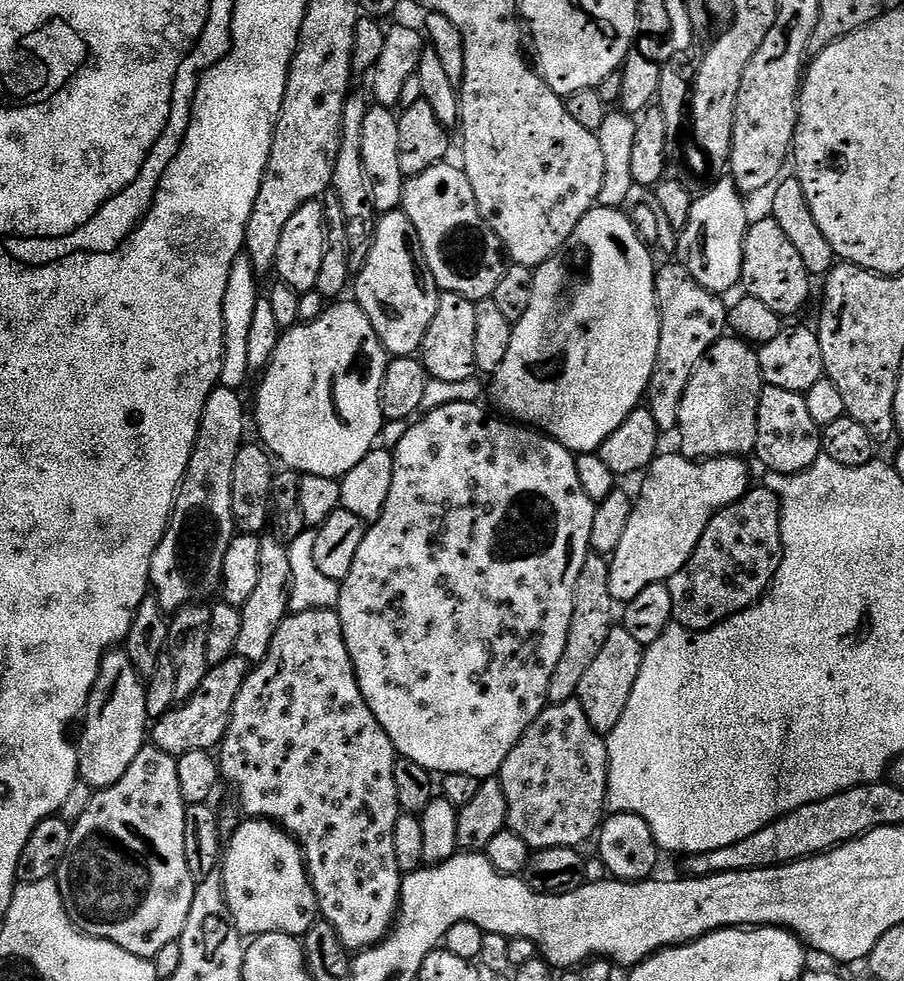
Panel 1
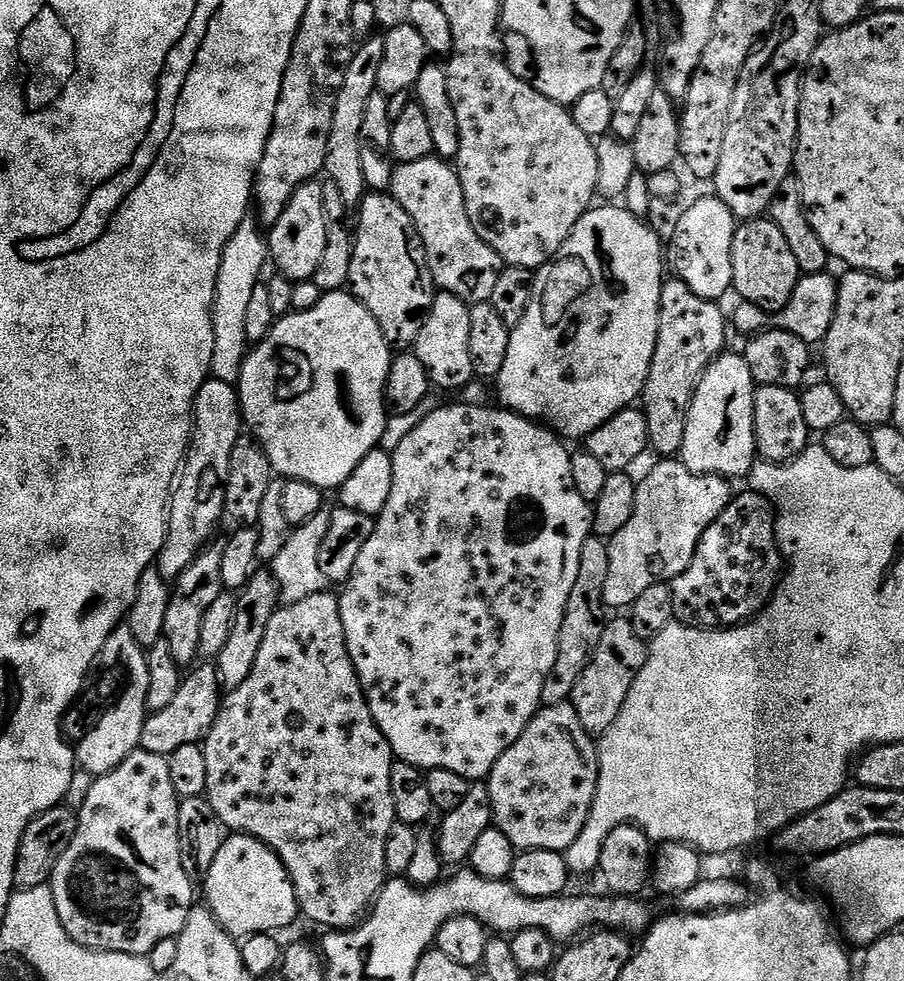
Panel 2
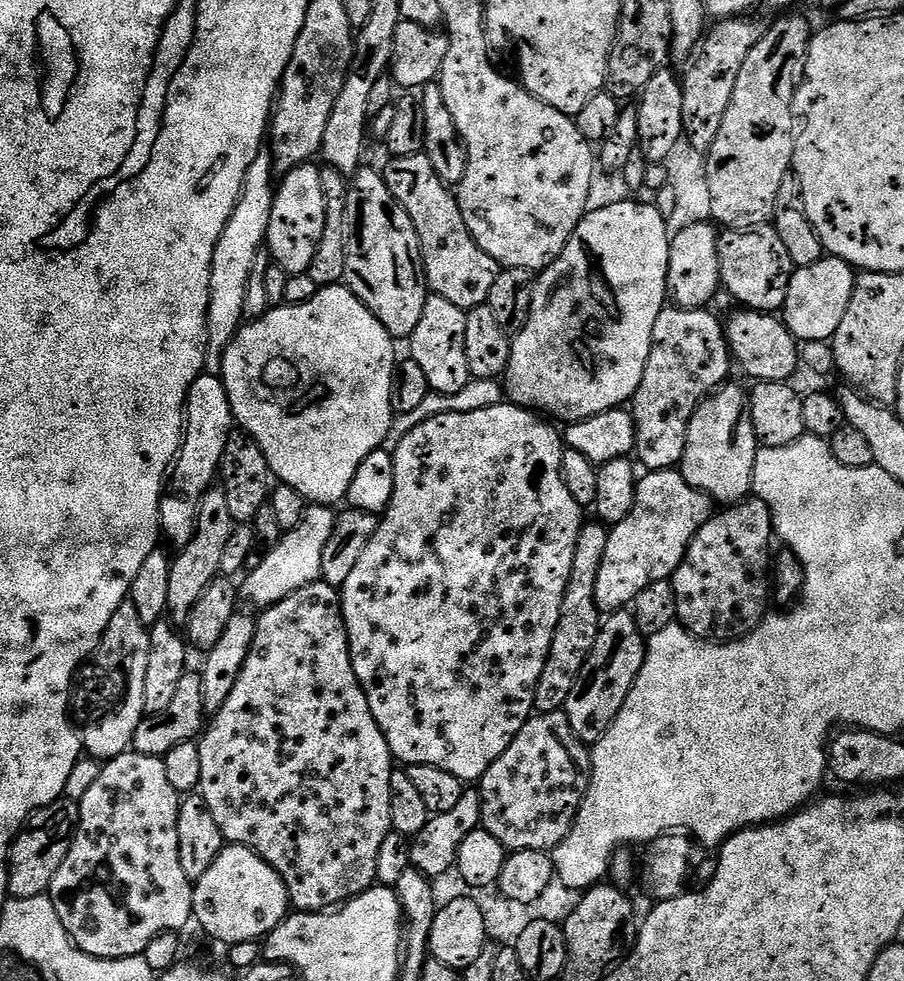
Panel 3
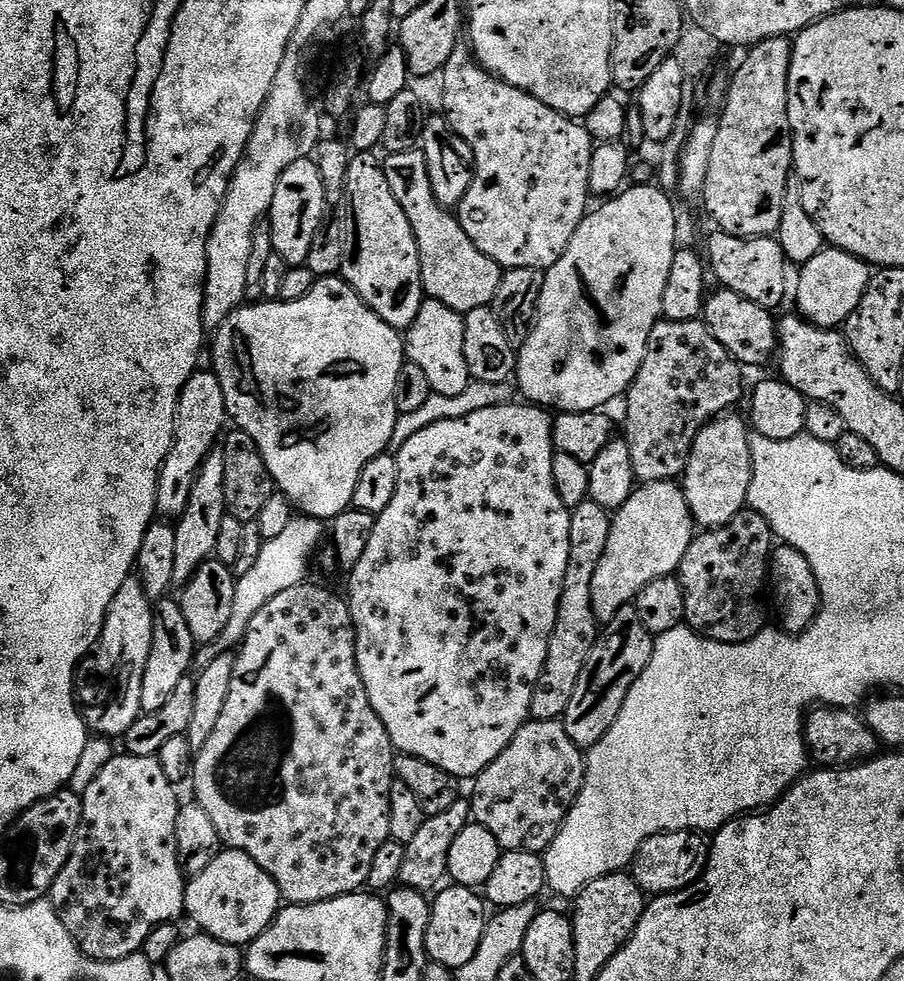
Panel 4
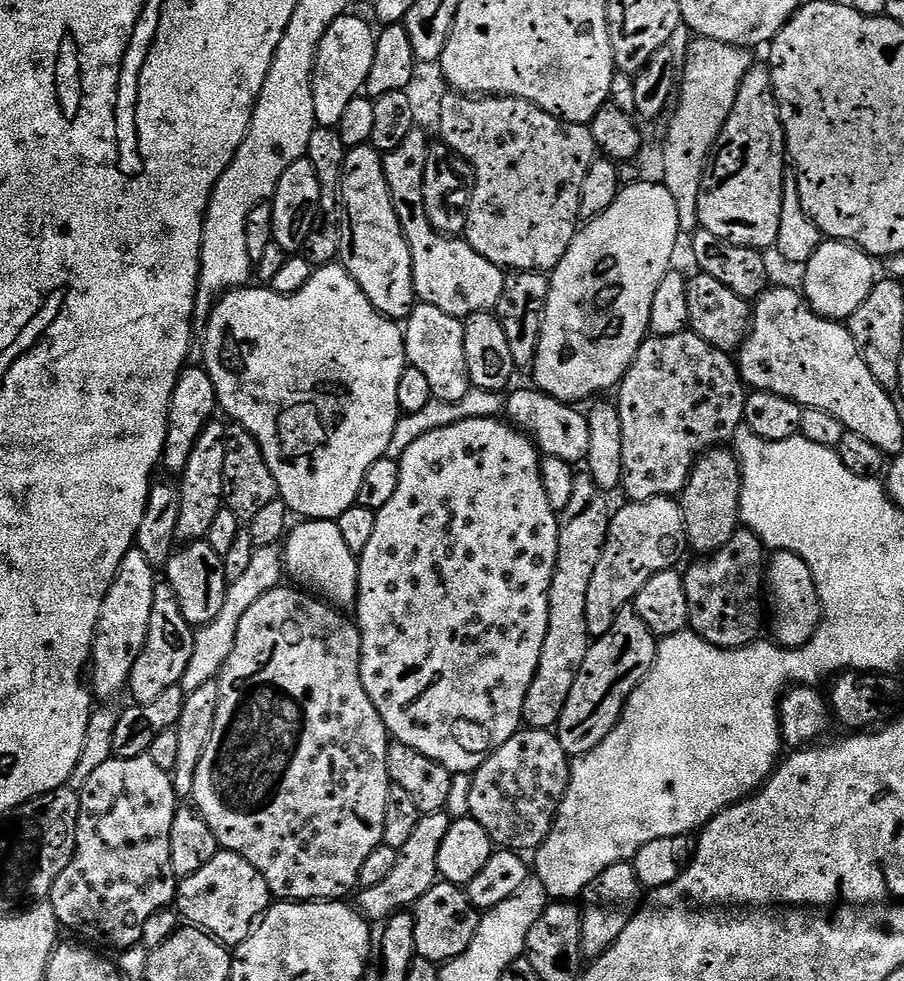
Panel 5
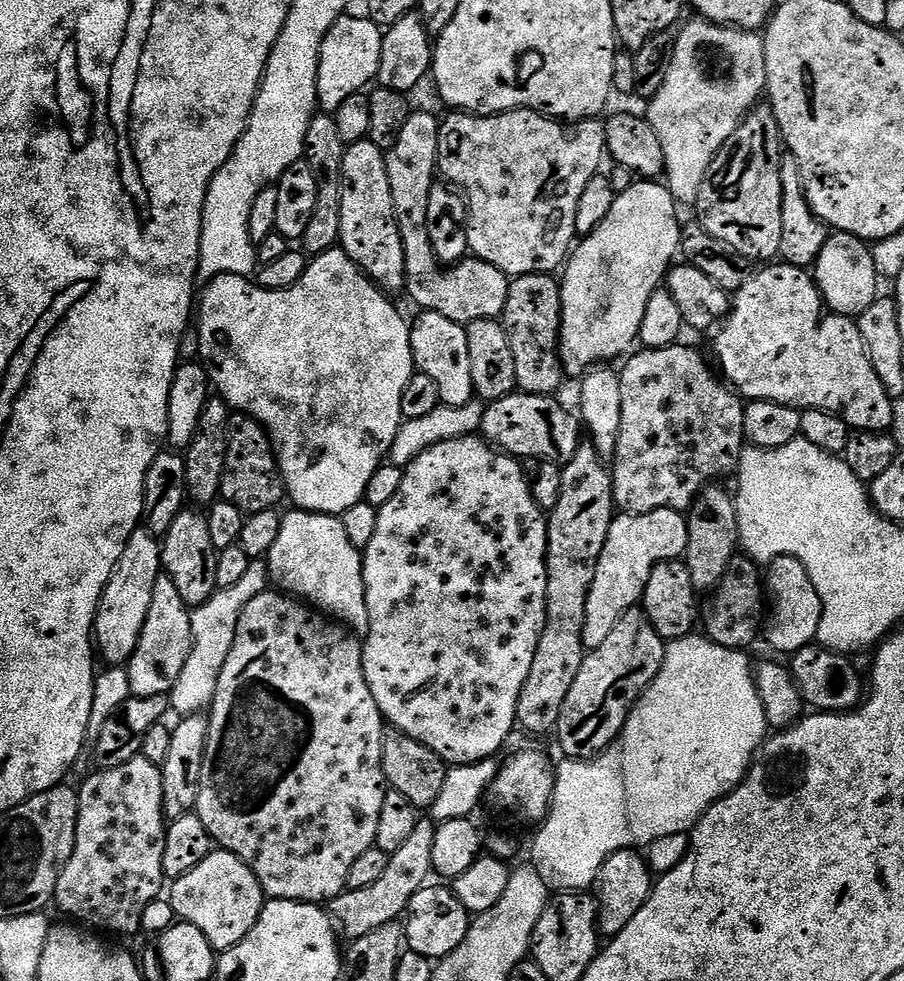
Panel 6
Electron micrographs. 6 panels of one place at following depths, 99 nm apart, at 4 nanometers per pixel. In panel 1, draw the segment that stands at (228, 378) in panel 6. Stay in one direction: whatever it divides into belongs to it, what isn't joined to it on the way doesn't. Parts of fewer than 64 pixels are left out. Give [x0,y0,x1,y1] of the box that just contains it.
[256,302,390,478]

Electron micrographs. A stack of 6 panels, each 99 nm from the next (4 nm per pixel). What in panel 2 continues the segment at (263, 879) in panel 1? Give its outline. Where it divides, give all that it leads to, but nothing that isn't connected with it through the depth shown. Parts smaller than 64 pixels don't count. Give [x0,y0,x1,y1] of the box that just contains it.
[202,834,300,938]

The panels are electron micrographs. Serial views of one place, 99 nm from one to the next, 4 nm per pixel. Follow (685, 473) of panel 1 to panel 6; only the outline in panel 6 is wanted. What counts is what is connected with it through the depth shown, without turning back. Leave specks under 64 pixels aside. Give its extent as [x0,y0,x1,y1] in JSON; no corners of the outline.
[582,508,687,649]

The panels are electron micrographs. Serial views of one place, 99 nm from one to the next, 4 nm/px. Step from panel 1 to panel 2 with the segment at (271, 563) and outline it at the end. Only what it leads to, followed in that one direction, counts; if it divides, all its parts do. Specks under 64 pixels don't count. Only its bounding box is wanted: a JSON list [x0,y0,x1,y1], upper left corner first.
[214,570,281,693]

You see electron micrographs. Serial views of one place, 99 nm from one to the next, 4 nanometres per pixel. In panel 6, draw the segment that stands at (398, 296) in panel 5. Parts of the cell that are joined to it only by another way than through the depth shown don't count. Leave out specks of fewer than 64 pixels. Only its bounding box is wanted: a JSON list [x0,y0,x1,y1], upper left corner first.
[339,140,406,294]

